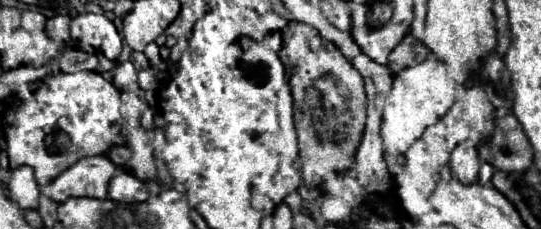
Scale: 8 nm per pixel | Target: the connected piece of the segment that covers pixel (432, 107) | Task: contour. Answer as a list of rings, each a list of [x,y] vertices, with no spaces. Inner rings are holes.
[[[427,58],[421,64],[413,64],[395,74],[393,86],[385,96],[383,112],[381,112],[381,140],[387,154],[397,156],[403,154],[421,134],[423,130],[441,118],[455,102],[457,86],[445,74],[445,66],[437,58]]]

